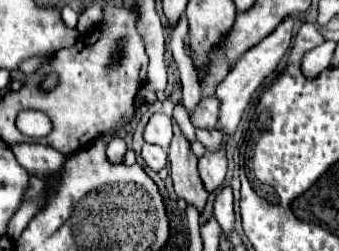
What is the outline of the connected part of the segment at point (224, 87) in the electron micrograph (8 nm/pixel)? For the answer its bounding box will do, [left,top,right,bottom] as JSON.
[214,17,294,137]

